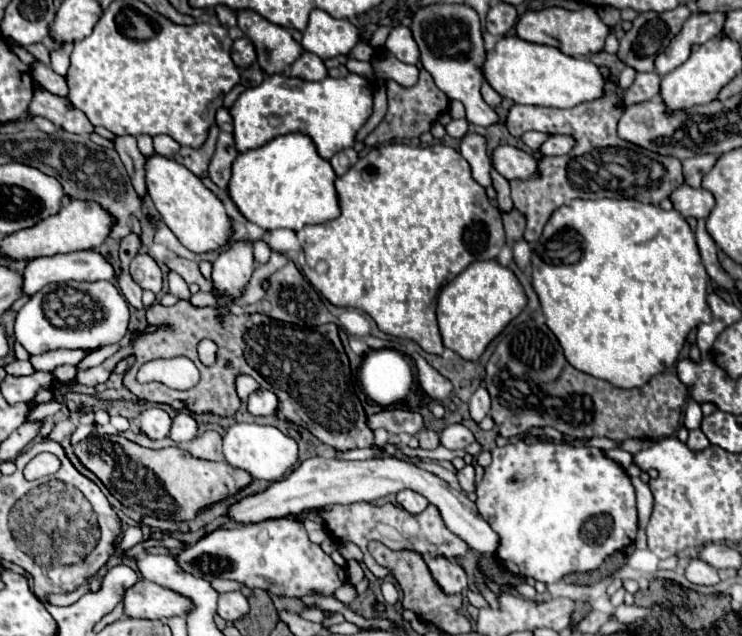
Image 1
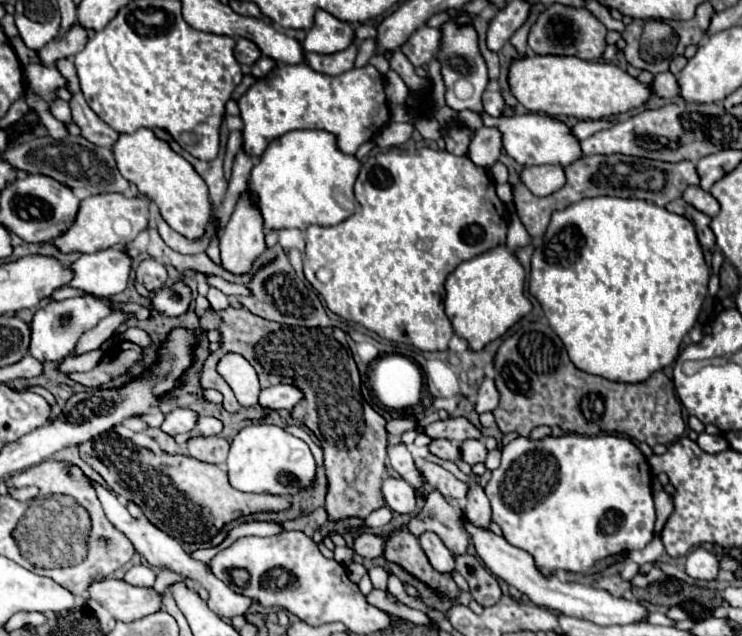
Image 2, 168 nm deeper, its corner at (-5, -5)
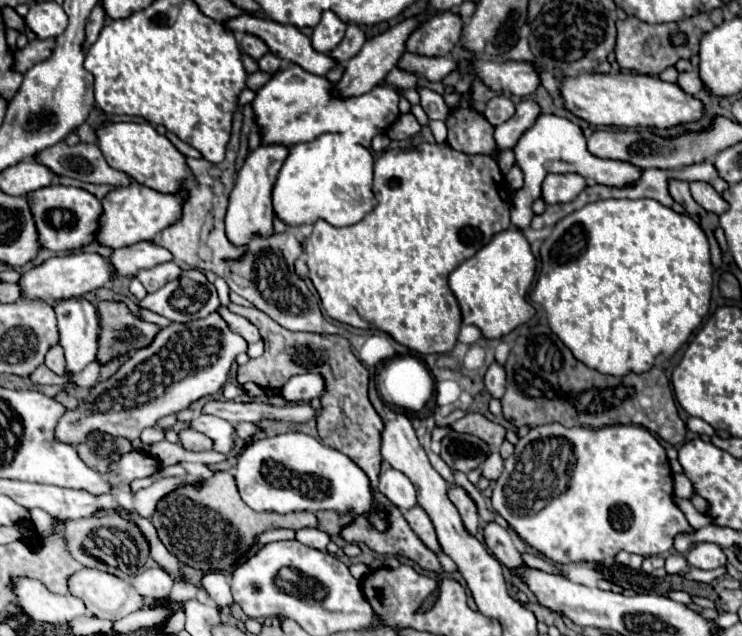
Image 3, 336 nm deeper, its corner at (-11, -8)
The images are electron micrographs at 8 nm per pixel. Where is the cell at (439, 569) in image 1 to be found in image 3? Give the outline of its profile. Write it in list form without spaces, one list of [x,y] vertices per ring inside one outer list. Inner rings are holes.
[[[414,505],[412,509],[406,511],[404,517],[406,517],[406,521],[410,523],[412,531],[424,541],[424,545],[428,545],[428,549],[432,549],[432,551],[438,553],[438,551],[440,551],[440,545],[438,545],[438,541],[436,541],[436,529],[434,529],[428,513],[426,513],[420,505]]]

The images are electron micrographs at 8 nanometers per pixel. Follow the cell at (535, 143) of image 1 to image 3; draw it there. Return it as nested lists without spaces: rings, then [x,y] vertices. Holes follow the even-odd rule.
[[[690,71],[690,73],[680,73],[678,75],[678,81],[676,81],[686,93],[690,93],[690,95],[696,95],[702,87],[704,87],[704,83],[702,83],[702,79],[700,79],[700,75],[698,75],[698,71]]]

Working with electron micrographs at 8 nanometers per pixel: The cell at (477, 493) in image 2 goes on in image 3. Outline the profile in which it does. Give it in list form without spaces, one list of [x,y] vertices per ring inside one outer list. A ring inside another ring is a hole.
[[[486,523],[484,525],[484,541],[486,541],[488,549],[496,555],[496,559],[510,571],[526,565],[520,551],[516,549],[512,535],[500,523]]]

